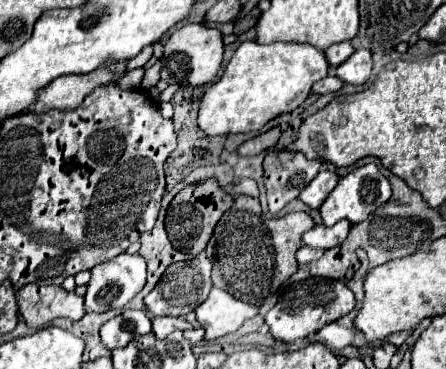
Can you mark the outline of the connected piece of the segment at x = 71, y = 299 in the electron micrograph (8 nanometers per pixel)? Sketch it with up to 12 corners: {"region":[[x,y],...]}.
{"region":[[27,284],[19,312],[33,330],[55,318],[81,320],[83,298],[65,288]]}

